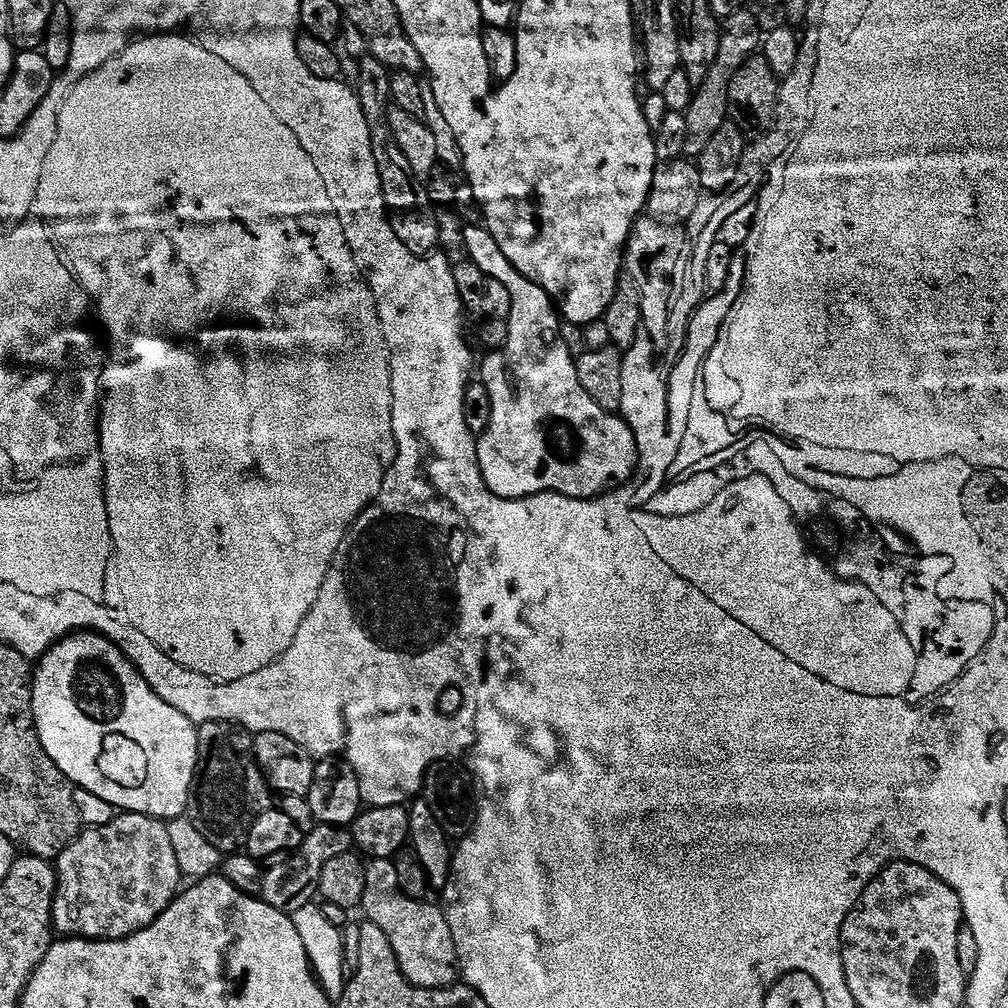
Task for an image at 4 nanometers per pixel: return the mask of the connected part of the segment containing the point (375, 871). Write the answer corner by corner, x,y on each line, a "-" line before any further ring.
369,859
365,863
364,869
366,870
366,894
364,895
362,912
368,915
365,917
371,924
378,926
378,930
382,930
382,934
386,934
386,938
390,938
390,946
398,958
398,966
404,977
419,988
452,987
460,976
460,963
454,946
454,934
450,934
450,922
446,922
443,907
439,903
428,904
427,899
415,900
406,895
400,888
398,870
391,859

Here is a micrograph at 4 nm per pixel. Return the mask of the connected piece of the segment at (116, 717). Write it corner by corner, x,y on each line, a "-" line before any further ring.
76,630
71,636
64,637
38,661
32,677
32,709
36,719
36,729
38,738
42,738
42,746
50,758
66,774
66,778
72,781
76,788
84,788
86,791
97,795
103,801
120,812
137,812
153,816
156,820
169,822
183,817
188,810
188,799
190,798
190,786
194,782
194,770
198,762
198,728
193,724
186,714
174,710
170,702
166,702
160,697
158,692
152,689
151,684
146,682
146,678
140,670
128,661
124,649
114,642
110,642
105,636
100,635
95,630

